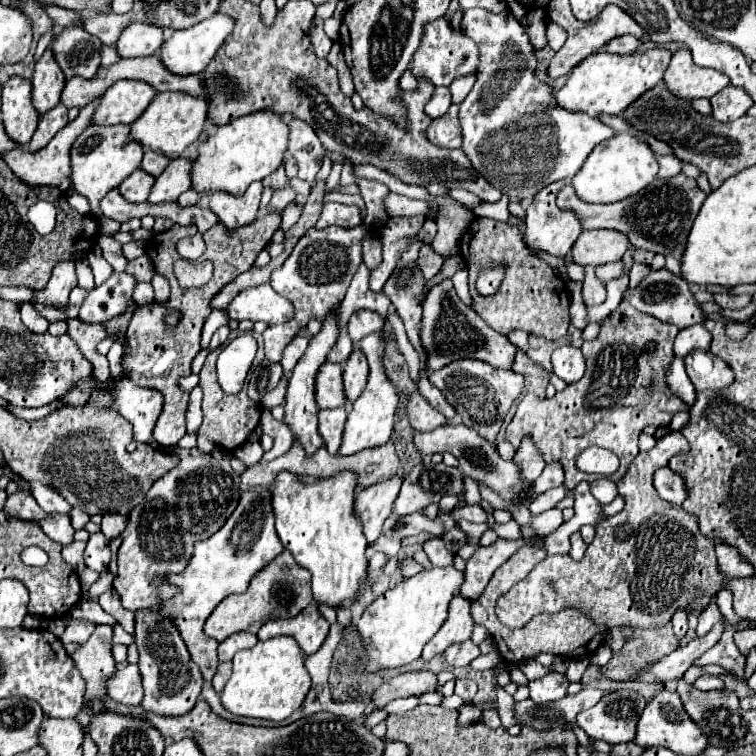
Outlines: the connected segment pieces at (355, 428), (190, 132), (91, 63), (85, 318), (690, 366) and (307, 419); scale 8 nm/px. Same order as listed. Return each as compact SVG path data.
M376 332L376 334L370 334L366 338L362 338L358 344L354 344L354 350L358 350L358 348L368 358L370 378L368 378L366 390L360 394L360 398L352 404L352 410L348 412L348 420L346 420L344 434L342 434L342 444L338 448L340 456L350 456L350 454L356 454L356 452L366 450L366 448L384 446L390 440L392 424L394 424L394 412L396 412L396 406L398 406L396 388L388 382L384 366L382 366L382 354L384 354L382 332Z
M160 92L154 96L154 100L138 118L138 122L130 124L130 134L126 142L138 142L144 148L164 154L170 160L178 158L192 142L198 140L206 122L206 110L208 104L204 98L194 98L182 92Z
M80 26L64 28L52 42L52 54L66 78L92 78L100 66L102 42Z
M114 272L102 286L96 286L80 306L78 320L84 324L106 322L120 316L132 300L136 278L126 272Z
M706 350L690 352L684 358L684 364L696 390L720 390L734 382L734 372L730 366Z
M334 310L326 316L326 320L322 320L320 334L312 336L306 354L300 358L300 362L296 364L296 368L290 374L290 382L288 382L288 390L286 390L286 404L284 404L284 412L286 412L284 424L292 432L294 440L298 440L302 444L306 456L312 456L318 448L322 448L322 438L318 436L318 406L314 400L314 378L316 378L318 368L326 362L328 352L336 344L338 334L340 334L340 328L336 324L336 310Z

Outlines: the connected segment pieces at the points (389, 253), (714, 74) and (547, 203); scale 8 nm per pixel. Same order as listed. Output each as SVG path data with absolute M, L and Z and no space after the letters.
M418 214L418 216L408 216L408 218L390 218L390 222L382 226L382 234L378 234L378 240L382 242L382 262L374 270L370 270L370 290L372 292L382 290L400 254L406 250L408 238L414 236L422 228L424 220L426 216Z
M682 48L678 50L670 66L664 74L664 84L670 90L670 94L676 94L676 98L696 100L696 98L712 98L722 88L730 84L726 74L710 68L698 68L692 62L690 50Z
M566 180L556 182L546 186L544 190L540 190L534 198L534 202L530 204L530 208L526 210L526 232L524 232L524 244L526 248L536 254L536 252L548 252L550 256L566 256L572 248L572 244L576 242L576 238L580 236L582 228L580 228L580 220L574 216L574 212L566 212L566 210L558 210L556 208L556 196L562 190Z

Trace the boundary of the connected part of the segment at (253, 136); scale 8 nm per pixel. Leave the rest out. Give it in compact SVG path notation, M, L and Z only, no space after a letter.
M272 110L242 116L234 122L218 126L204 144L198 146L198 156L190 170L192 188L196 192L226 192L240 196L254 180L270 176L284 160L288 146L288 126Z

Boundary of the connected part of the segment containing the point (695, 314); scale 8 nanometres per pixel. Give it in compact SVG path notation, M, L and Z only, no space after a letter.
M666 268L650 272L646 278L642 278L638 288L634 288L634 290L626 288L624 300L630 302L630 306L634 306L636 310L640 310L644 314L650 314L650 316L654 316L662 322L674 324L678 328L688 328L688 326L704 322L704 314L698 308L692 292L688 290L688 284L680 276L674 276L672 272L668 272Z

